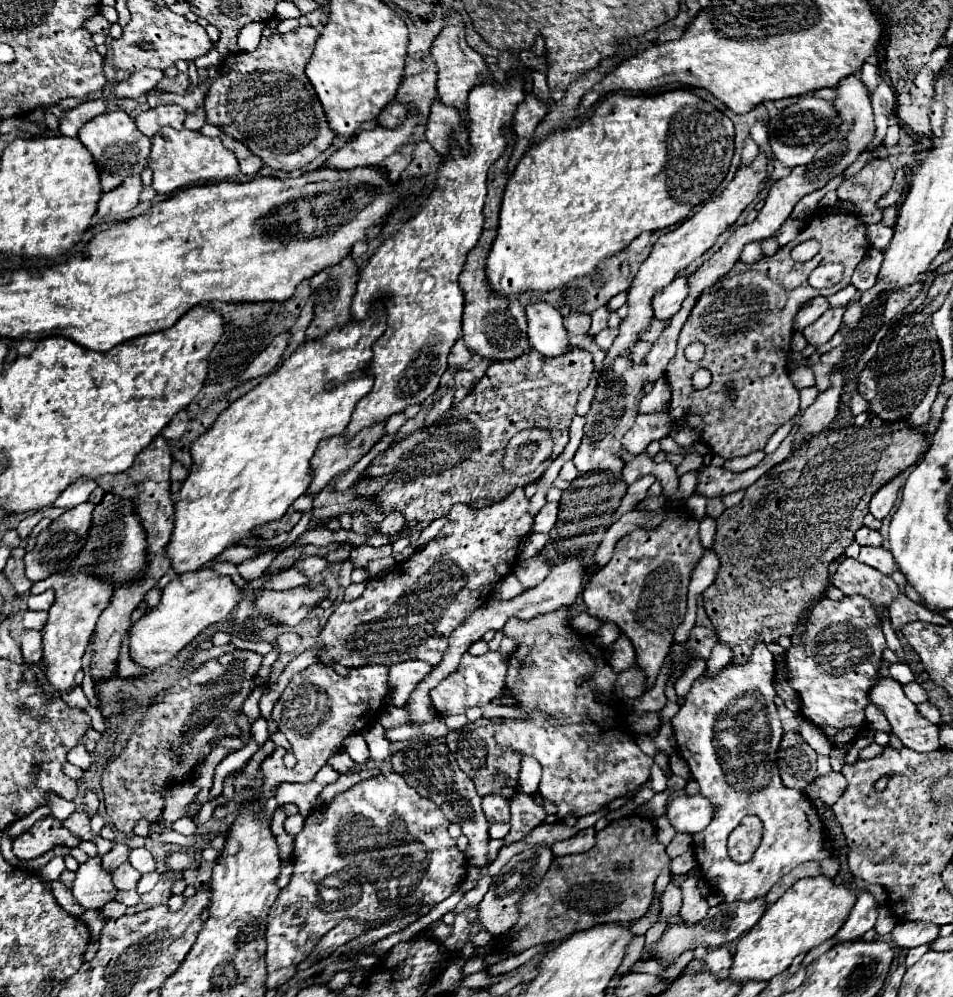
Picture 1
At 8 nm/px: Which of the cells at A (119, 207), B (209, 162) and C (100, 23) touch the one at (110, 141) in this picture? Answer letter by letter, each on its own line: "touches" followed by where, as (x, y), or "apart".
A: touches (121, 182)
B: touches (150, 151)
C: apart

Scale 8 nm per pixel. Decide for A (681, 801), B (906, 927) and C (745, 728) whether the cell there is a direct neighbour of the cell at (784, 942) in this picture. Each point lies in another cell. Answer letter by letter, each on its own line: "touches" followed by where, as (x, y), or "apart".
A: apart
B: apart
C: touches (827, 876)

